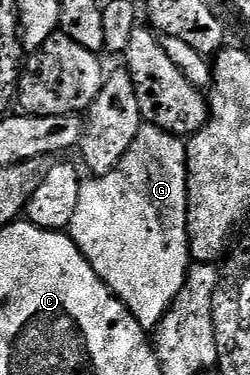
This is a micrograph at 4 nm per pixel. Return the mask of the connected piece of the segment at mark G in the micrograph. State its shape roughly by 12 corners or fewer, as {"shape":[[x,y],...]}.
{"shape":[[142,127],[67,236],[146,330],[189,275],[184,139]]}

